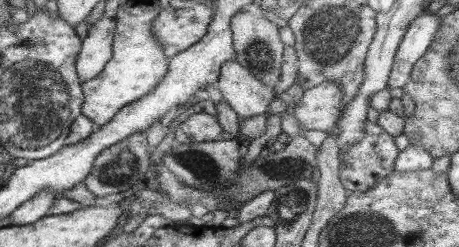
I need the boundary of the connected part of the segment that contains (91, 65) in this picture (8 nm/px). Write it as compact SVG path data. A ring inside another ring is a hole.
M101 16L88 30L77 60L77 69L83 82L95 79L113 57L118 22L115 18Z

